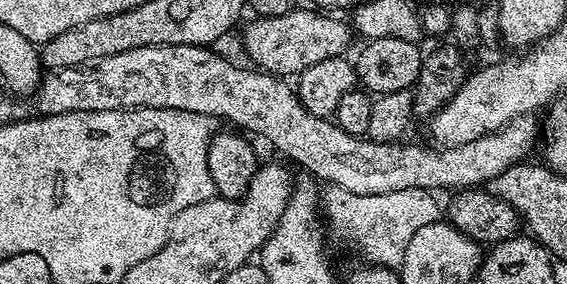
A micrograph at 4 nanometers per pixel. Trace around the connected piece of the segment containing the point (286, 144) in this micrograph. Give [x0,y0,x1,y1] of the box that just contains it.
[35,45,539,195]

